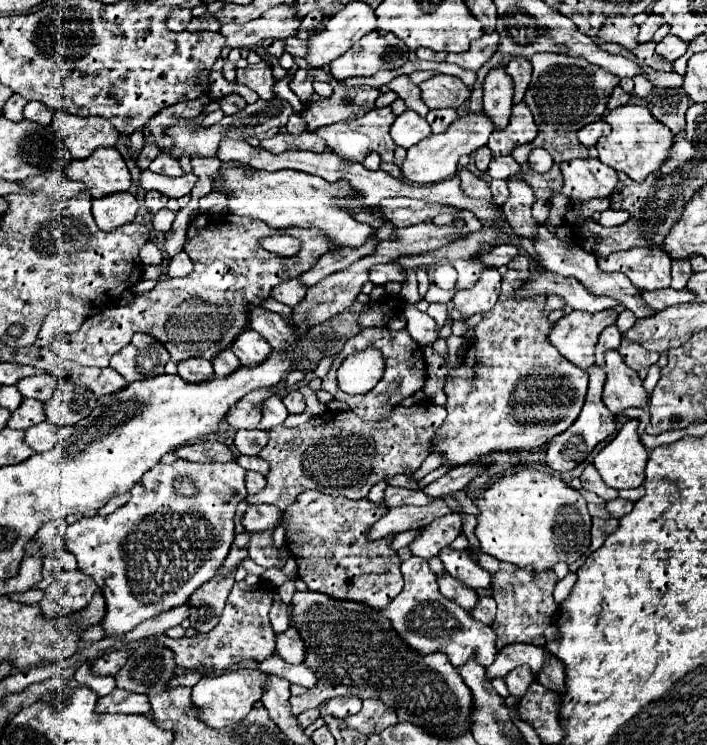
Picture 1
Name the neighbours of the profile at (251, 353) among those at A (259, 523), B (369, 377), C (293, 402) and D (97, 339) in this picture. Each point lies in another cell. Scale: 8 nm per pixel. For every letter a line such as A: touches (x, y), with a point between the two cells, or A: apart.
A: apart
B: apart
C: apart
D: touches (237, 336)

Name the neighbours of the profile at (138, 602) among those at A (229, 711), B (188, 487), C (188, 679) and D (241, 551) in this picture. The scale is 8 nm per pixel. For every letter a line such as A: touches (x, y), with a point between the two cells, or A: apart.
A: apart
B: touches (194, 484)
C: apart
D: touches (227, 554)

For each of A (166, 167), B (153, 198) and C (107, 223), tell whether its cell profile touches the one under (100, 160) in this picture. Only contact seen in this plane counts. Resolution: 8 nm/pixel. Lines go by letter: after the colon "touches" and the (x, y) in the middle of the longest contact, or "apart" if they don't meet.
A: apart
B: apart
C: touches (112, 193)

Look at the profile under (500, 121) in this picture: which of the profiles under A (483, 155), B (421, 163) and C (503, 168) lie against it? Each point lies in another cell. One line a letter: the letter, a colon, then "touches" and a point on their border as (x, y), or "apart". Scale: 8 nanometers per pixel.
A: apart
B: touches (489, 119)
C: apart

